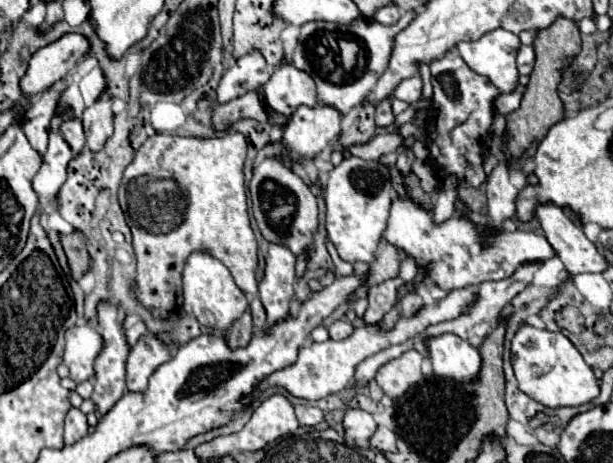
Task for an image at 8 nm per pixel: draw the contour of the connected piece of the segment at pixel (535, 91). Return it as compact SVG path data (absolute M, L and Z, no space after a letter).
M559 16L551 26L537 30L535 40L535 66L529 74L529 84L521 100L521 108L507 114L507 130L505 130L505 142L507 142L507 158L521 156L525 148L529 148L533 142L537 144L547 134L547 128L551 124L557 124L563 118L563 106L557 94L557 84L561 80L561 68L567 60L571 60L581 50L581 32L575 20Z

